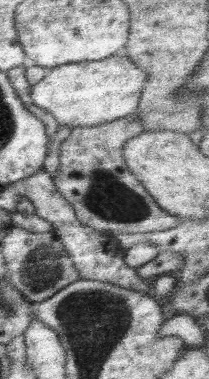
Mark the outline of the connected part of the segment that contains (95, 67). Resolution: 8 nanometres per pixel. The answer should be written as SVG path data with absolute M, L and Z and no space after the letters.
M127 56L70 63L51 69L49 75L31 85L30 98L33 106L49 111L59 125L88 127L135 113L147 76Z

